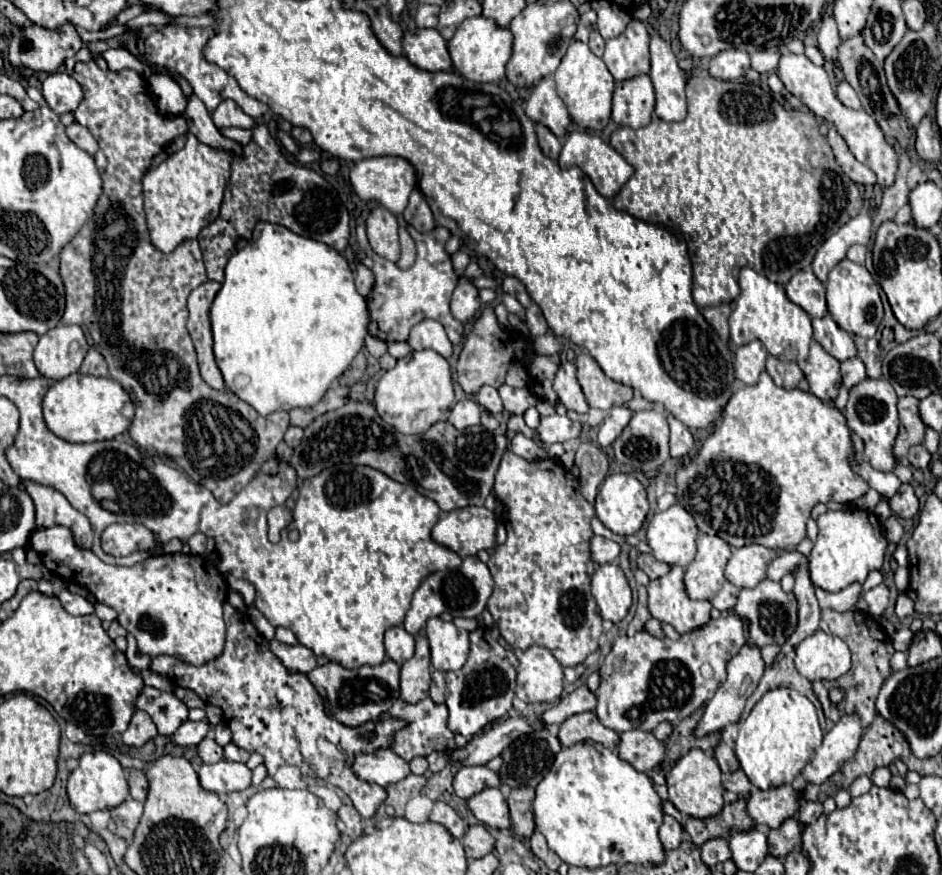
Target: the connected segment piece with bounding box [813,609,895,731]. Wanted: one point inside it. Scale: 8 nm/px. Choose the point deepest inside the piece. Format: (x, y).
(871, 649)

